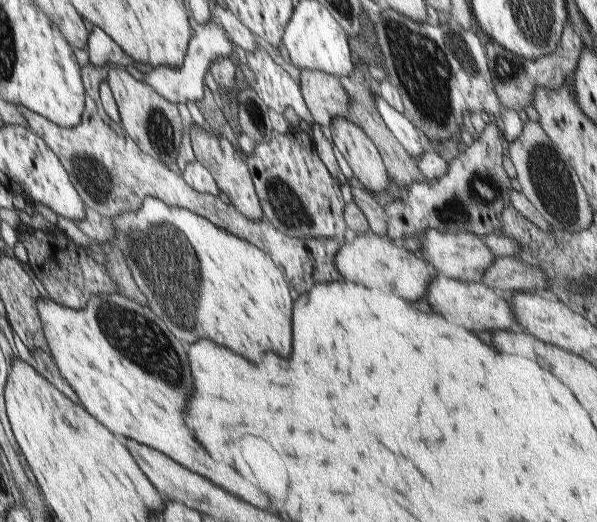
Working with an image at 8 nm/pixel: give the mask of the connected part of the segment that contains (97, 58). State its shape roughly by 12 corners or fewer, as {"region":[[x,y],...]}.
{"region":[[103,28],[92,30],[90,61],[98,67],[136,61]]}

